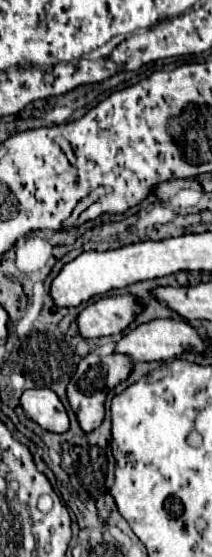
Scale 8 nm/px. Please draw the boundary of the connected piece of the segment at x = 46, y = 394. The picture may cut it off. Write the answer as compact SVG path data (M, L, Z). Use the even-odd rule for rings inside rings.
M49 388L25 390L23 396L21 396L21 406L25 408L25 412L31 420L41 424L49 432L63 434L71 426L63 402Z

